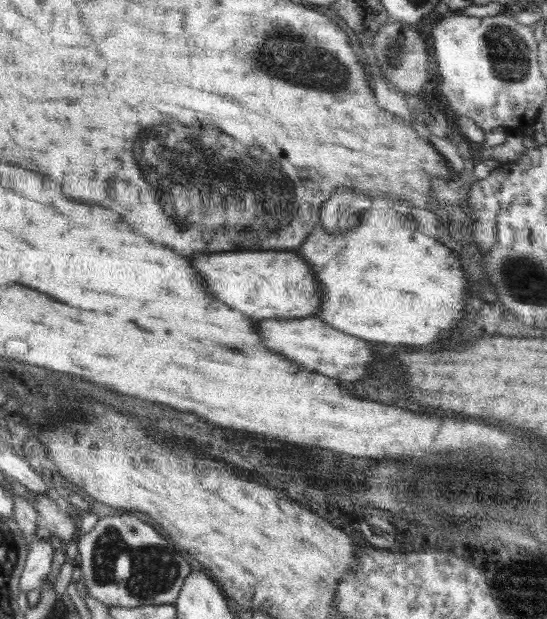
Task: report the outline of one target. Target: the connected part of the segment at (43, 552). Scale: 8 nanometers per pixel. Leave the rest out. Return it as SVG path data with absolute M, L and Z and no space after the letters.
M40 538L32 539L30 553L27 555L26 568L20 579L20 592L27 594L28 591L38 589L47 579L50 567L52 567L52 553L54 553L52 541L54 539L48 541Z

